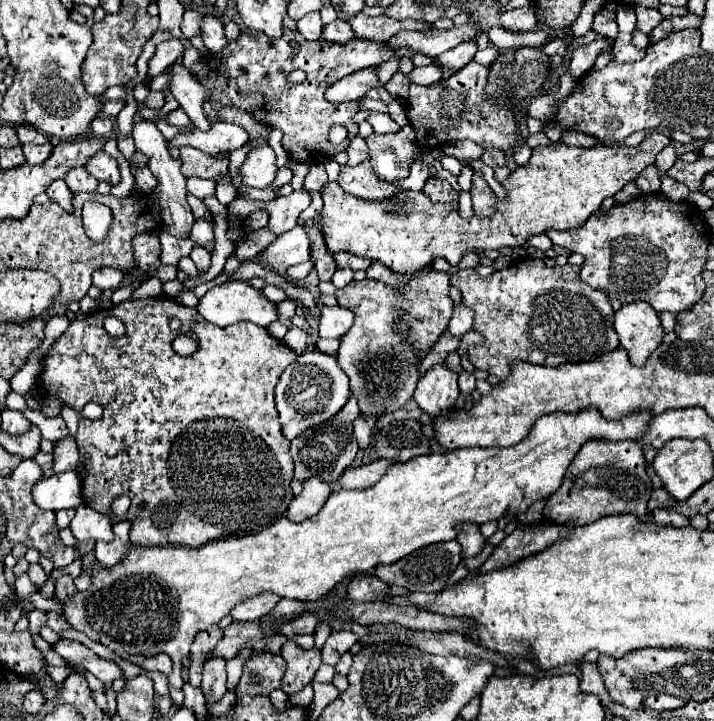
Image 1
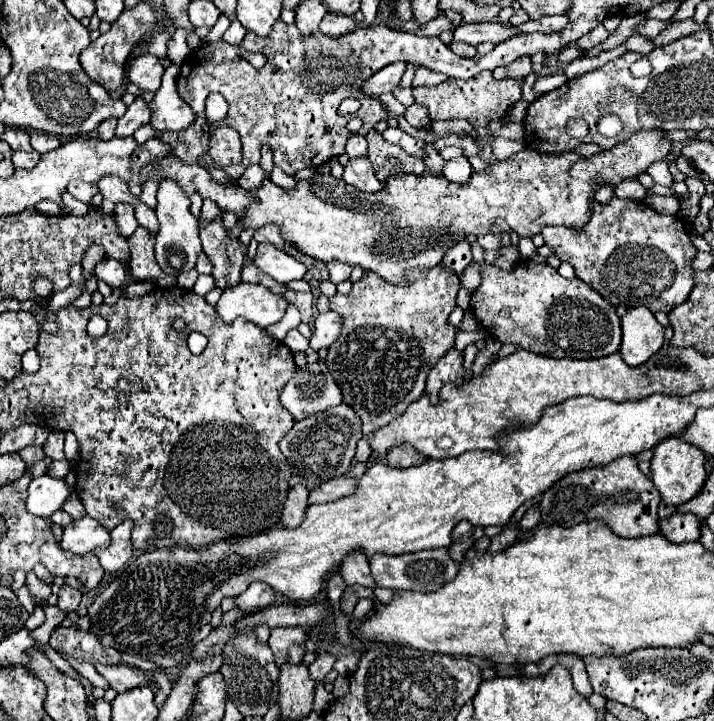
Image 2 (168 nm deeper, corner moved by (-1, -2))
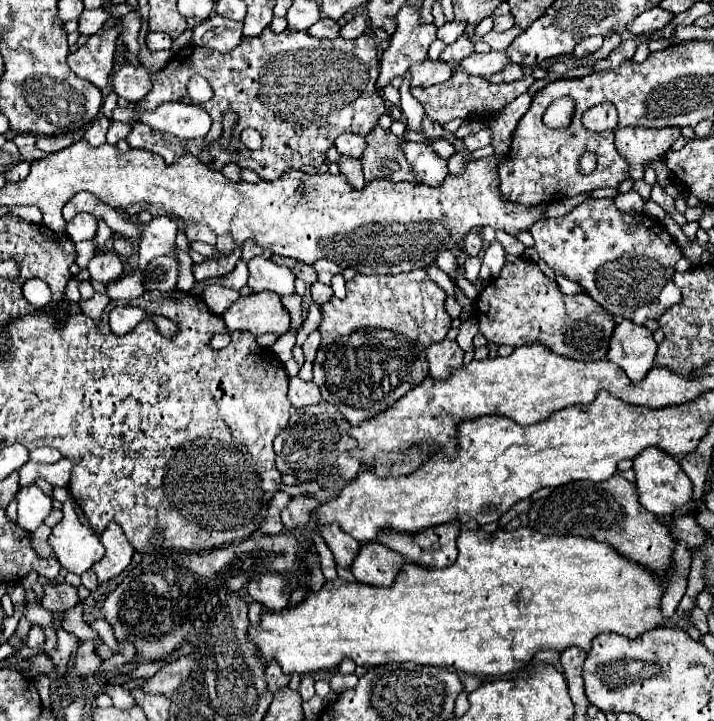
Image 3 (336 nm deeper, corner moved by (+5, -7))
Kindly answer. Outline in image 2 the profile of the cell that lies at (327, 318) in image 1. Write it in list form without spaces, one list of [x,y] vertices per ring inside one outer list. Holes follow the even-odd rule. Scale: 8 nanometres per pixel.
[[[327,312],[327,314],[319,314],[315,320],[315,330],[313,336],[309,340],[309,346],[313,350],[321,350],[321,348],[329,348],[331,342],[335,342],[335,338],[339,336],[341,330],[341,316],[335,312]]]

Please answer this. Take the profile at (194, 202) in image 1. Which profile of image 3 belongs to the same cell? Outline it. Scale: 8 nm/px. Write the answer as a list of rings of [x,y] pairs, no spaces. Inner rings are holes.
[[[211,283],[211,285],[205,287],[201,297],[213,313],[221,315],[233,301],[239,299],[239,291],[231,289],[231,287],[225,287],[225,285],[219,285],[219,283]]]

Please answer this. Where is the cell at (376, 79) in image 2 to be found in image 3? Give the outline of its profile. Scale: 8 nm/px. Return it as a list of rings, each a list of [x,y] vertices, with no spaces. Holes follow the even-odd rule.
[[[403,5],[397,13],[397,31],[391,35],[391,45],[381,55],[377,91],[387,87],[395,77],[403,77],[413,63],[425,61],[435,35],[437,27],[421,21],[421,7]]]

